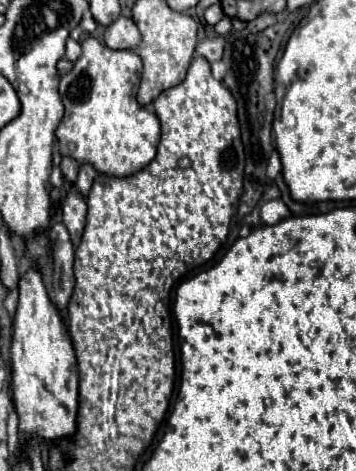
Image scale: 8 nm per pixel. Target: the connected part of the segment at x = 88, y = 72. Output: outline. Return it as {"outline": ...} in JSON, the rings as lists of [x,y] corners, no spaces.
{"outline":[[[87,37],[81,47],[83,55],[69,73],[61,75],[59,83],[65,105],[65,117],[57,127],[59,151],[63,157],[91,163],[99,173],[133,175],[155,159],[161,137],[157,115],[137,103],[141,57],[131,49],[109,49],[95,37]]]}

